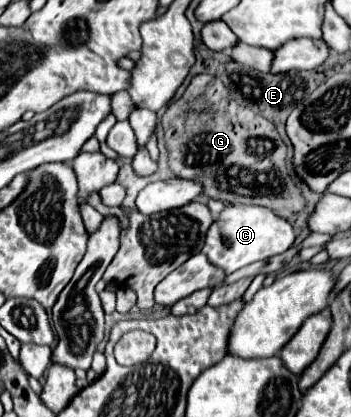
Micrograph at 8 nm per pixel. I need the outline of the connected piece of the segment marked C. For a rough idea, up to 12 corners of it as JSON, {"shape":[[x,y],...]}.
{"shape":[[227,205],[203,253],[229,275],[287,251],[293,227],[271,209]]}

